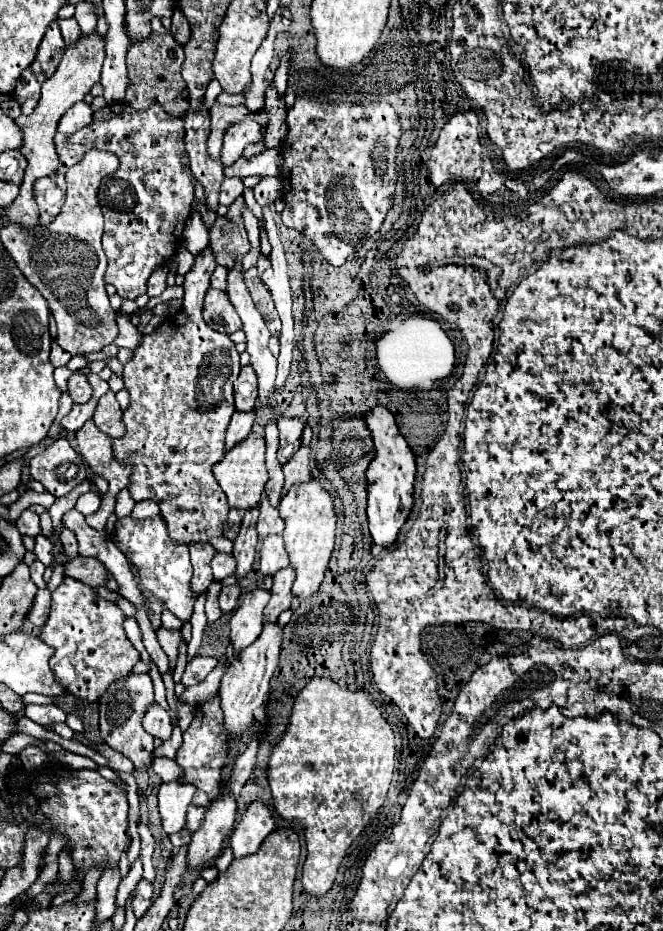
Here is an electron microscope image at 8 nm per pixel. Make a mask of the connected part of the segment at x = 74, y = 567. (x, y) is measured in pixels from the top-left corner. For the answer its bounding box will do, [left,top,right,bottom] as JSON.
[65,556,109,588]

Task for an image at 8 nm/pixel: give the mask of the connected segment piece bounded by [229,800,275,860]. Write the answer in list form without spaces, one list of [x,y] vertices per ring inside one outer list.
[[[255,800],[245,814],[241,816],[241,822],[235,826],[229,844],[233,848],[233,858],[245,858],[249,854],[255,854],[263,840],[273,832],[275,828],[275,820],[269,812],[269,808],[261,802]]]

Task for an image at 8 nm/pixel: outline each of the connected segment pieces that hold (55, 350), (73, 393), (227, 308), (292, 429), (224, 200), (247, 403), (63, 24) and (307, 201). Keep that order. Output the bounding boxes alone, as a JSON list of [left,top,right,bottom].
[[51,344,71,368],[67,374,91,404],[203,288,241,334],[277,418,305,464],[219,178,243,206],[235,366,257,412],[59,18,81,46],[281,97,401,266]]

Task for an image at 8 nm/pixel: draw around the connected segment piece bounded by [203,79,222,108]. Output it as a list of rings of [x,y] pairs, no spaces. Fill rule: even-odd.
[[[213,79],[207,87],[207,91],[205,93],[203,100],[204,105],[207,108],[210,108],[214,104],[218,95],[221,93],[222,93],[221,85],[217,80]]]

